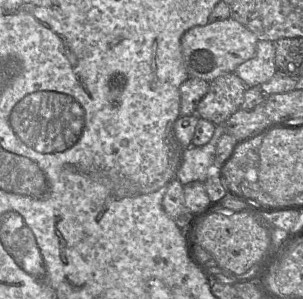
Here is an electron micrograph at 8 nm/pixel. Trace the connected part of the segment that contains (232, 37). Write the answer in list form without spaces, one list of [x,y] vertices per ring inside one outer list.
[[[232,18],[209,22],[187,30],[181,37],[181,49],[189,77],[211,82],[218,76],[234,73],[243,62],[254,57],[258,39],[247,26]]]

